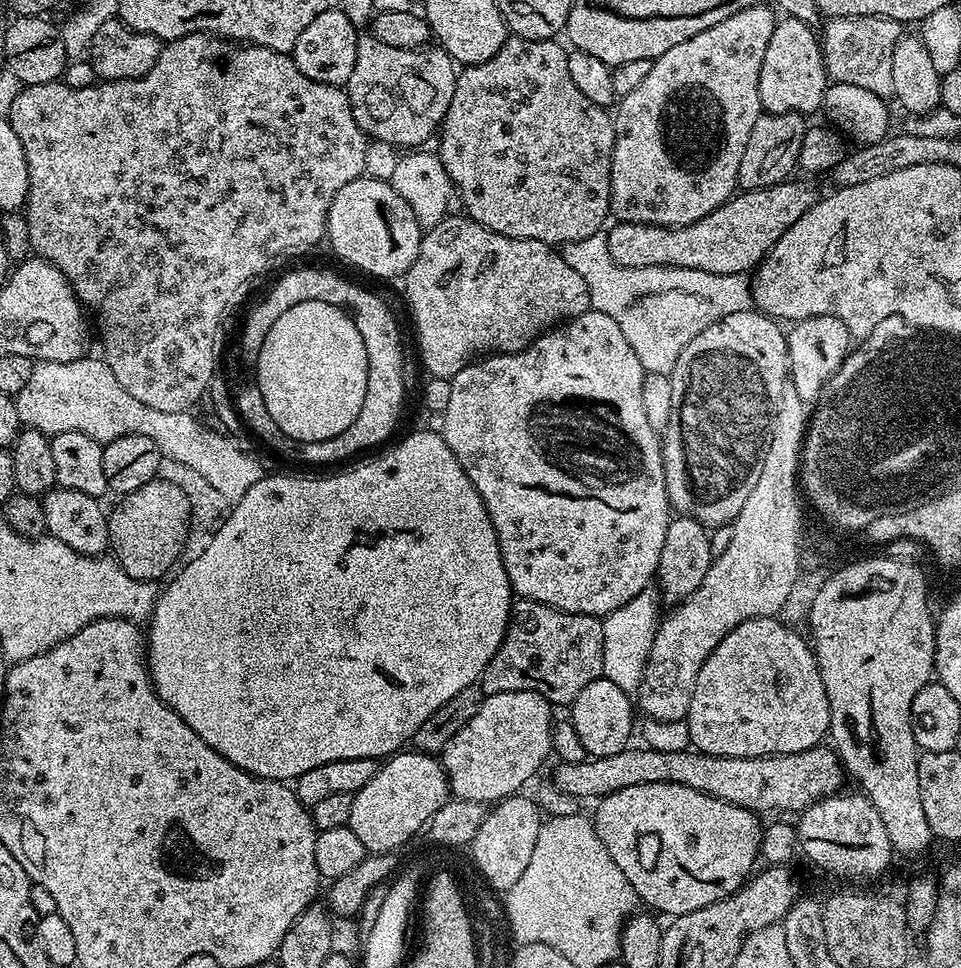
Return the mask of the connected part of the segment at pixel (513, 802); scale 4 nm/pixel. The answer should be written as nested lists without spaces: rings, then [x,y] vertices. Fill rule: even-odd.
[[[525,794],[507,796],[499,801],[496,808],[485,815],[482,826],[478,826],[478,834],[474,834],[470,851],[476,868],[481,872],[483,883],[497,893],[507,893],[514,886],[516,876],[526,871],[530,863],[530,854],[534,854],[534,842],[538,842],[538,834],[542,823],[540,808]]]

